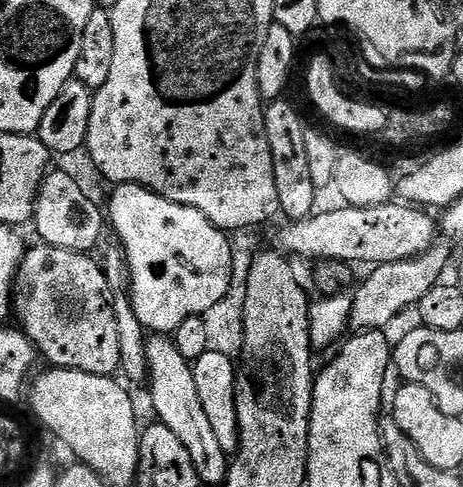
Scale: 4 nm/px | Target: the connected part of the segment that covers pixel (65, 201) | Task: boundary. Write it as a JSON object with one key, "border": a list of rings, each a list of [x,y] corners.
{"border":[[[53,169],[45,174],[44,183],[36,197],[34,227],[40,233],[39,241],[46,246],[66,248],[81,252],[92,252],[97,249],[106,228],[103,211],[96,207],[96,202],[64,170]]]}

